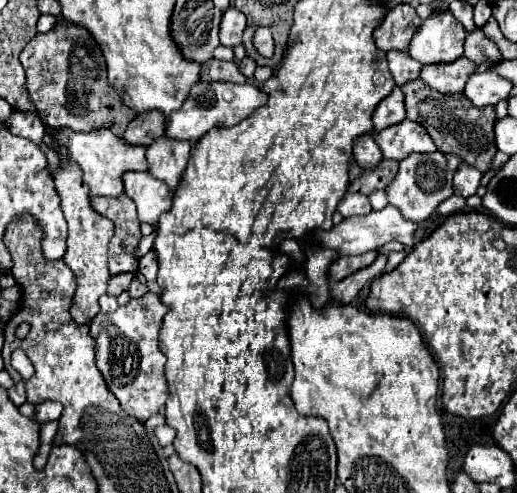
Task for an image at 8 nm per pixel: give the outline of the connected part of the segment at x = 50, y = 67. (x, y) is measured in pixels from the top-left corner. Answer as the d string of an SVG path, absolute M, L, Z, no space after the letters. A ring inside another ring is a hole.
M59 18L59 24L47 32L37 34L21 52L25 70L25 86L35 104L37 114L49 128L71 128L87 132L95 128L109 128L121 136L135 112L121 104L115 90L107 84L107 68L97 42L81 26L73 26Z

